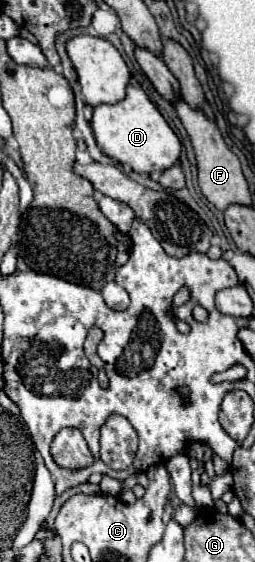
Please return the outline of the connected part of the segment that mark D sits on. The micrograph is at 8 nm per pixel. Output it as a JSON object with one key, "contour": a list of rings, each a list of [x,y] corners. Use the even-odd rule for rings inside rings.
{"contour":[[[132,82],[126,88],[126,98],[118,104],[98,104],[92,112],[90,120],[94,140],[102,154],[110,156],[120,164],[128,164],[138,174],[162,172],[178,162],[180,158],[180,140],[158,112],[158,108],[150,102],[140,84]]]}

